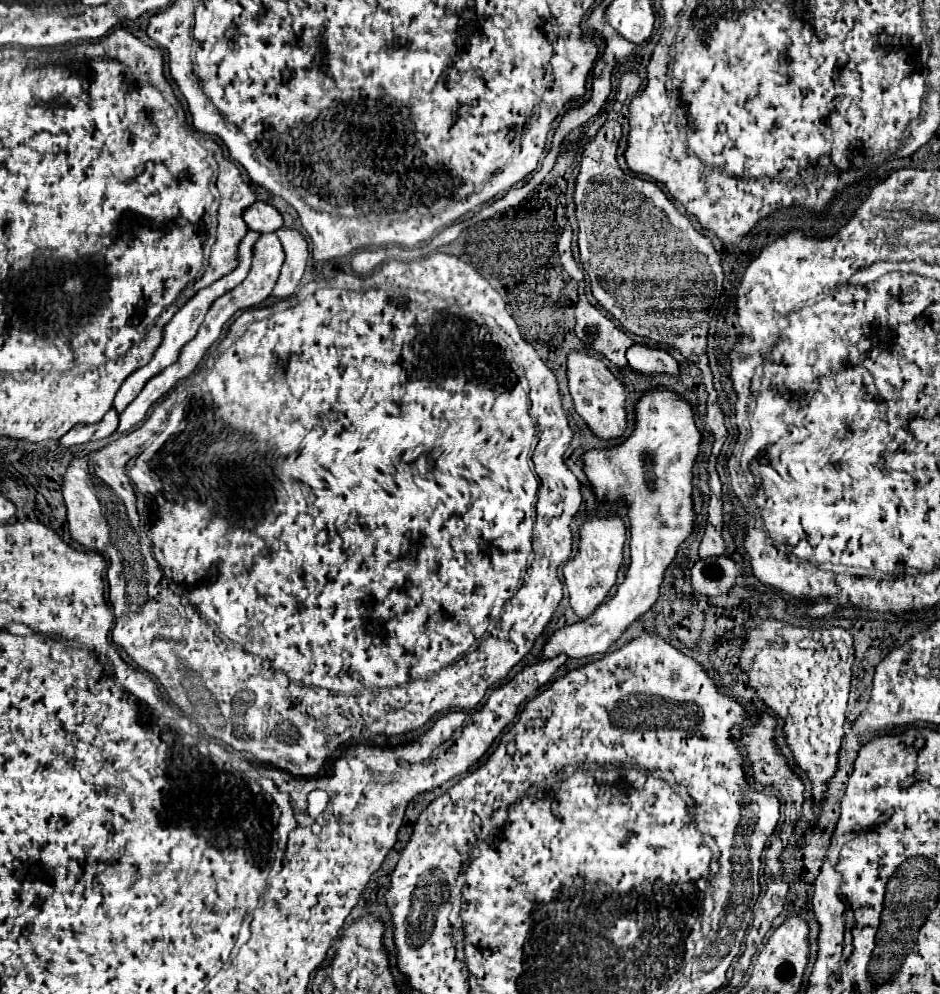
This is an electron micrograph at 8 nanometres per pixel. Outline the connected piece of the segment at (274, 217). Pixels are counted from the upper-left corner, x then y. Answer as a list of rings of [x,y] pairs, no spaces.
[[[263,201],[253,203],[247,211],[245,211],[245,223],[251,231],[257,233],[275,233],[277,229],[281,229],[283,225],[283,217],[281,213]]]

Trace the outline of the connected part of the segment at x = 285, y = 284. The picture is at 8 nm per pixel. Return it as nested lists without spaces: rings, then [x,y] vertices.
[[[283,227],[281,231],[277,231],[277,237],[283,243],[285,263],[281,267],[281,275],[277,279],[277,285],[273,287],[271,297],[285,299],[285,297],[291,297],[295,293],[295,289],[297,289],[297,285],[305,273],[305,263],[307,263],[309,251],[307,251],[305,237],[295,229]]]

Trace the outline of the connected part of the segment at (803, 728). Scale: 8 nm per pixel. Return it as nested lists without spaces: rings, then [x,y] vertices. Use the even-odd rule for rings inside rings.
[[[765,621],[755,631],[749,631],[749,643],[745,643],[743,651],[741,667],[749,675],[749,685],[757,691],[765,705],[783,719],[787,745],[795,753],[797,765],[813,783],[813,799],[823,799],[827,795],[825,783],[837,771],[837,757],[844,736],[855,653],[852,635],[838,626],[809,629],[805,634],[805,629],[799,631],[799,627],[791,627],[781,621]],[[779,627],[783,627],[785,637]],[[803,635],[809,641],[801,639]],[[828,647],[832,647],[833,651],[825,651]]]

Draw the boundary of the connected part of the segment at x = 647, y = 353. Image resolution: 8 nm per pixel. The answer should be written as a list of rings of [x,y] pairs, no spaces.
[[[635,343],[627,351],[627,361],[633,371],[645,377],[655,377],[655,375],[677,377],[679,375],[677,361],[663,349],[651,349],[651,347]]]

